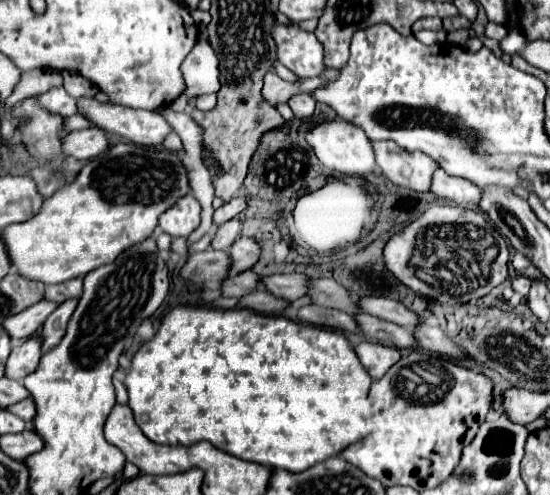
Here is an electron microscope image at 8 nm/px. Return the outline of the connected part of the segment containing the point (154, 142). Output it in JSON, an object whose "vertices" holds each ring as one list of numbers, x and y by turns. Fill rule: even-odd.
{"vertices":[[79,98,79,112,85,114,91,122,95,122,99,128,103,128,109,134,117,134,129,142,135,142,139,146,163,146,163,140,173,132,171,124,155,112,149,110,133,110,121,104,101,104,93,98]]}

